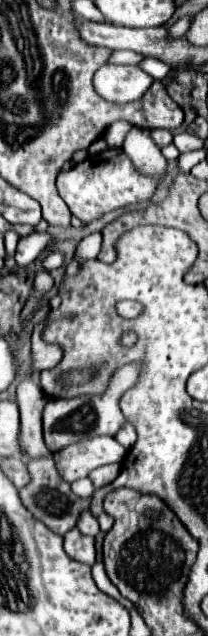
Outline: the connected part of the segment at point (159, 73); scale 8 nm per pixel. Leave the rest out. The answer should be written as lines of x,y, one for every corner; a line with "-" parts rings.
146,58
139,63
139,66
153,77
154,80
162,80
171,70
167,64
154,58

